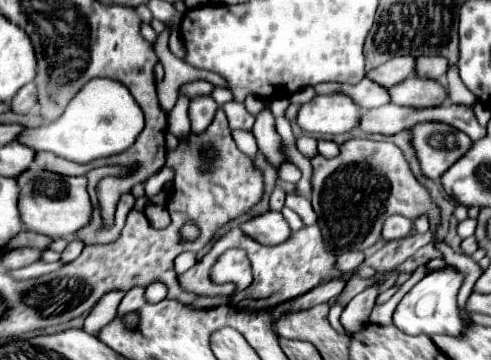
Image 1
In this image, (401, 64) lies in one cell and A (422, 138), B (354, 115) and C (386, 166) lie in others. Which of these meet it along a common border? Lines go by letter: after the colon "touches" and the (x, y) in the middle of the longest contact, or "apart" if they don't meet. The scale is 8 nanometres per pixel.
A: apart
B: apart
C: apart

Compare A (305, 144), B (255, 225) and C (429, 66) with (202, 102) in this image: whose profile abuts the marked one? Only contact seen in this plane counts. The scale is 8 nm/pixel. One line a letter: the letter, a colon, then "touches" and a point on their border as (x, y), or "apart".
A: apart
B: apart
C: apart

